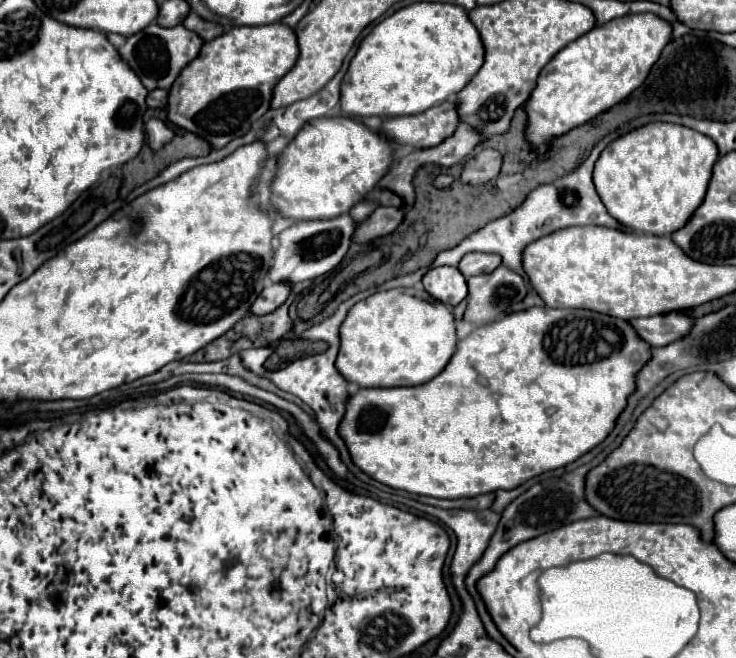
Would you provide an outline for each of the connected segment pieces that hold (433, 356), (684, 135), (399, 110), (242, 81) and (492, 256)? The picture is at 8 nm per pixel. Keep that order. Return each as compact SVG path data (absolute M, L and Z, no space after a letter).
M398 287L356 303L340 329L336 369L360 387L404 387L434 379L456 351L452 311L424 289Z
M648 123L612 141L594 167L594 185L608 213L632 231L672 235L704 201L718 149L710 137L674 123Z
M412 3L398 9L394 15L380 21L368 37L362 39L348 73L342 81L342 115L370 117L370 115L416 115L422 113L458 91L478 73L484 63L484 45L478 29L468 19L466 9L452 3Z
M272 23L262 27L232 27L220 37L204 43L202 53L186 65L182 77L174 81L168 99L168 121L198 133L214 149L228 145L234 137L246 135L272 101L276 83L294 67L298 41L292 27Z
M468 253L466 257L462 257L458 269L468 279L472 275L492 273L500 263L502 263L502 259L496 253Z

